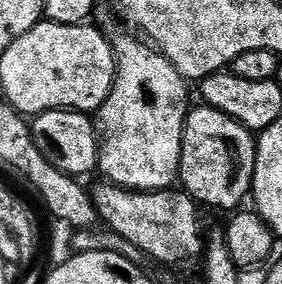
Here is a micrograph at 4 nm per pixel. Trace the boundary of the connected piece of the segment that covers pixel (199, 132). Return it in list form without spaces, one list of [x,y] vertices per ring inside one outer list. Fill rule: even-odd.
[[[206,106],[198,107],[192,107],[183,121],[178,183],[196,205],[238,209],[242,205],[239,203],[243,199],[246,201],[251,194],[256,137],[250,128],[229,118],[224,112]]]

